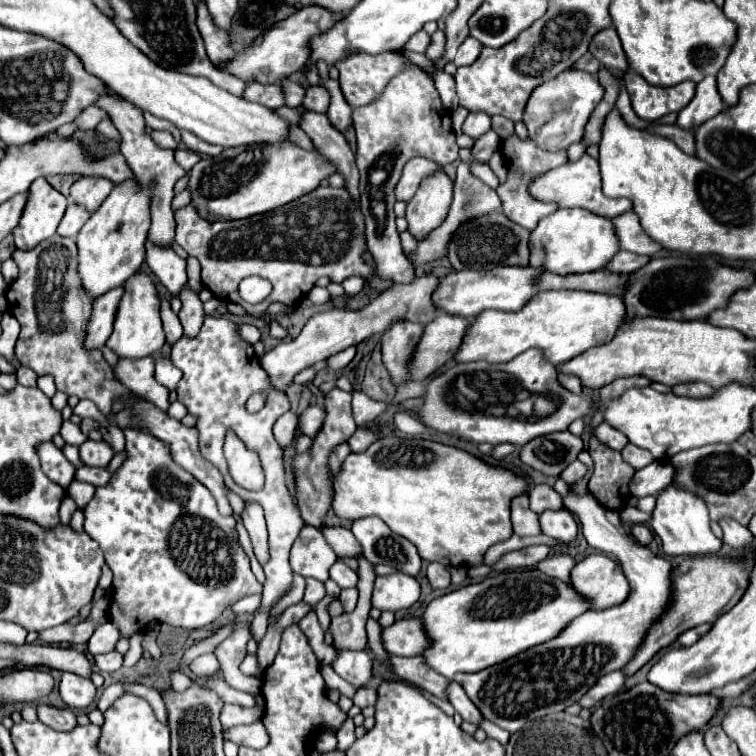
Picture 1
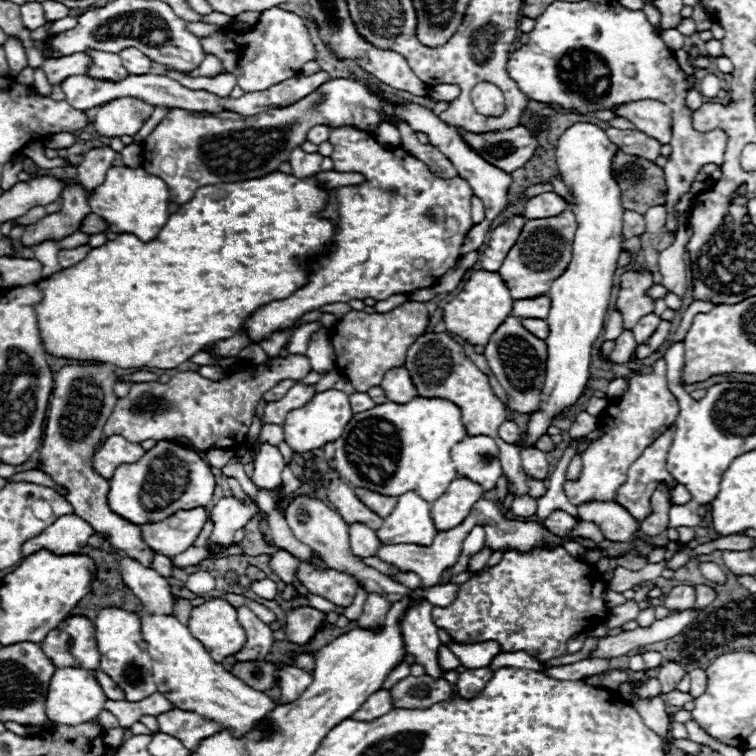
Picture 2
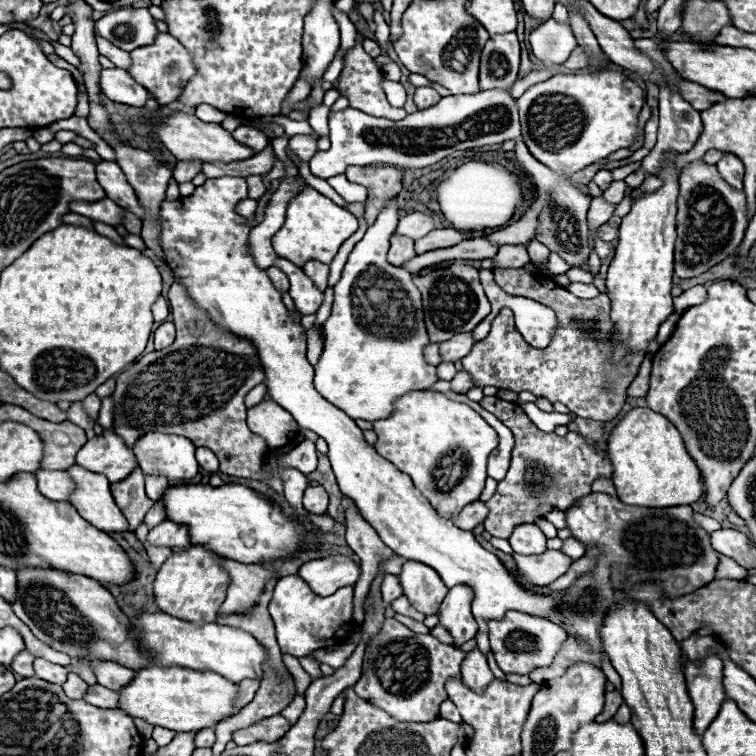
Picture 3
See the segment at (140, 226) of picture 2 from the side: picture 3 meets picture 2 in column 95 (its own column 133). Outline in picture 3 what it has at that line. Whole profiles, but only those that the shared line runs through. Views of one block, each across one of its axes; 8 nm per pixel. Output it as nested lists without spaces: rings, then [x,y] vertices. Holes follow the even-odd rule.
[[[116,162],[98,164],[96,166],[96,176],[98,176],[98,182],[102,184],[102,188],[106,190],[106,198],[114,200],[116,204],[126,208],[128,212],[136,214],[138,218],[144,218],[144,210],[138,204],[134,188],[126,182],[126,176]]]

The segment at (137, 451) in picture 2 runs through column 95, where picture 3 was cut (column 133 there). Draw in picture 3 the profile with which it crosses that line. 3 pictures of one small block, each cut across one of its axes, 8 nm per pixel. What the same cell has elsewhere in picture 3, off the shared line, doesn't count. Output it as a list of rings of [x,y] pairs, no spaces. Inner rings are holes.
[[[104,430],[102,436],[94,436],[80,448],[76,464],[90,472],[104,474],[110,482],[120,482],[132,474],[138,462],[124,440],[120,440],[112,430]]]

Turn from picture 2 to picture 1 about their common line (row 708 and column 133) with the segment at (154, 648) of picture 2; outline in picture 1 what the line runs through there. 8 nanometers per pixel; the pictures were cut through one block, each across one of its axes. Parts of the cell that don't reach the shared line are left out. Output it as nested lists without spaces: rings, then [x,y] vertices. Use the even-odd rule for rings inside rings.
[[[126,180],[110,192],[104,204],[82,226],[78,244],[78,274],[88,298],[98,298],[112,288],[122,286],[144,262],[144,242],[150,228],[150,192],[138,180]]]

